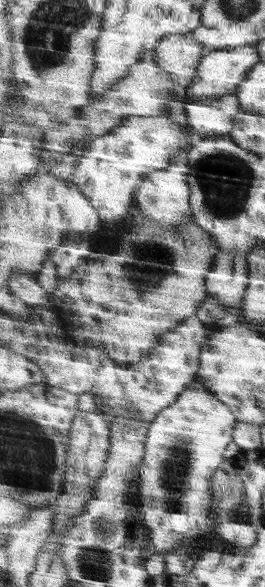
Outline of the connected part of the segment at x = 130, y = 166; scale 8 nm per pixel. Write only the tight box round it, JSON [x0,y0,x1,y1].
[72,115,199,227]

